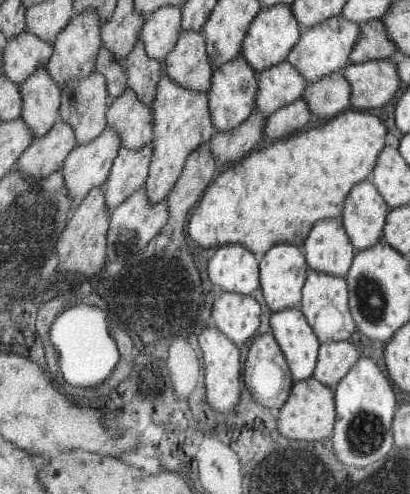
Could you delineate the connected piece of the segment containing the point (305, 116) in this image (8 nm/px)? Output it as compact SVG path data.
M300 98L268 115L261 140L282 139L287 134L290 136L300 131L300 128L304 128L310 119L310 107L304 99Z

